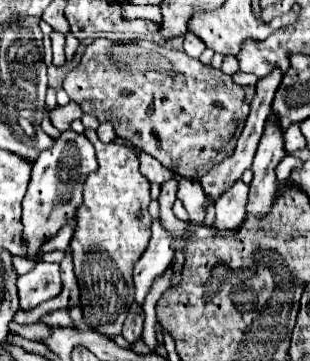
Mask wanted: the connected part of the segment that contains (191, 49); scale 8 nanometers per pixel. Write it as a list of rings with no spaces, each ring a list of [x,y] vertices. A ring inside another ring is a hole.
[[[185,33],[185,53],[189,57],[199,57],[203,51],[205,51],[205,43],[193,33]]]

